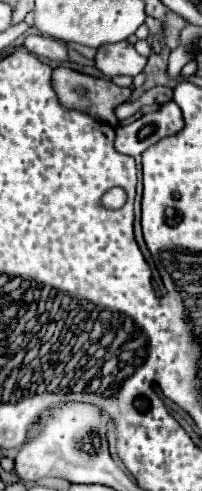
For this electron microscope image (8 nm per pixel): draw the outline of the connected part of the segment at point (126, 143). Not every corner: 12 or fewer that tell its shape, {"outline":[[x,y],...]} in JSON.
{"outline":[[162,103],[130,125],[118,125],[114,147],[138,157],[182,127],[180,107]]}

